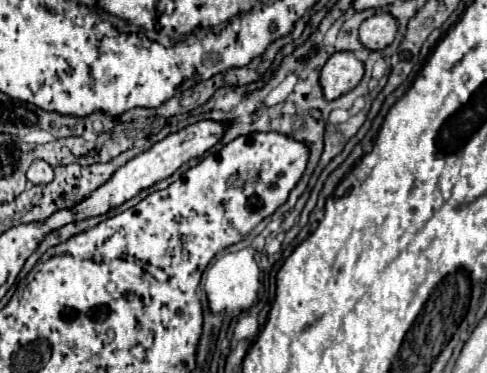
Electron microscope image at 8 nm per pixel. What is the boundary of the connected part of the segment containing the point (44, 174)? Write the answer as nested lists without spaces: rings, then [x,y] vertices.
[[[34,161],[30,165],[26,177],[28,177],[28,181],[32,185],[46,185],[46,183],[50,183],[54,179],[54,171],[46,161]]]

